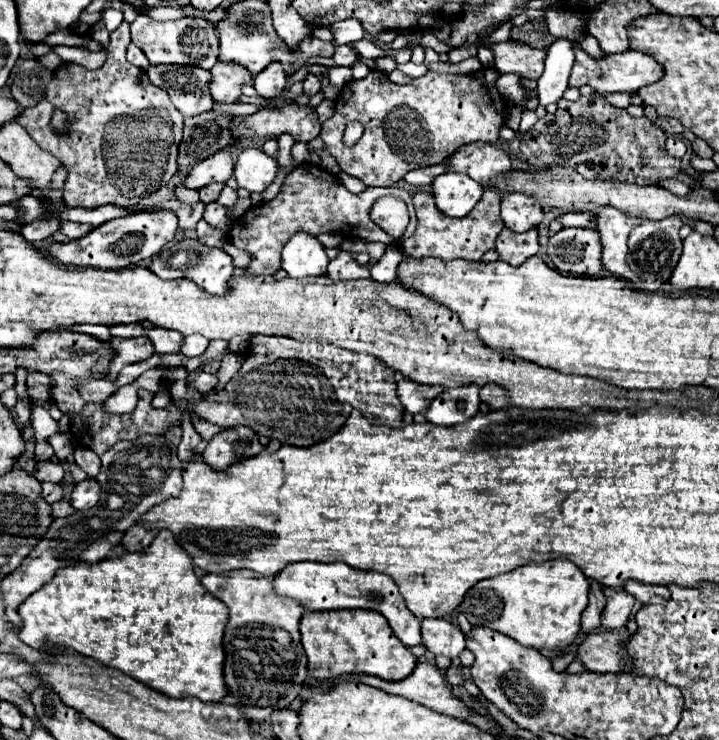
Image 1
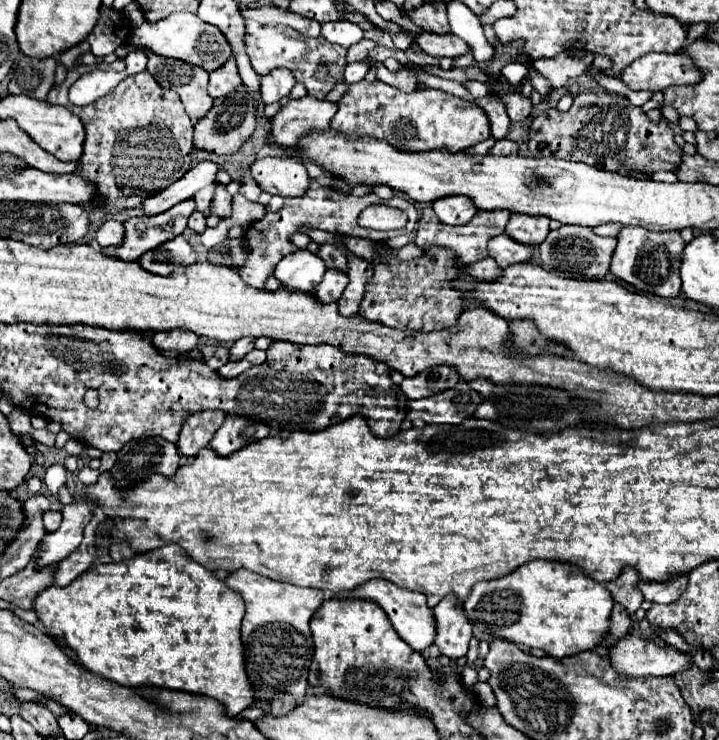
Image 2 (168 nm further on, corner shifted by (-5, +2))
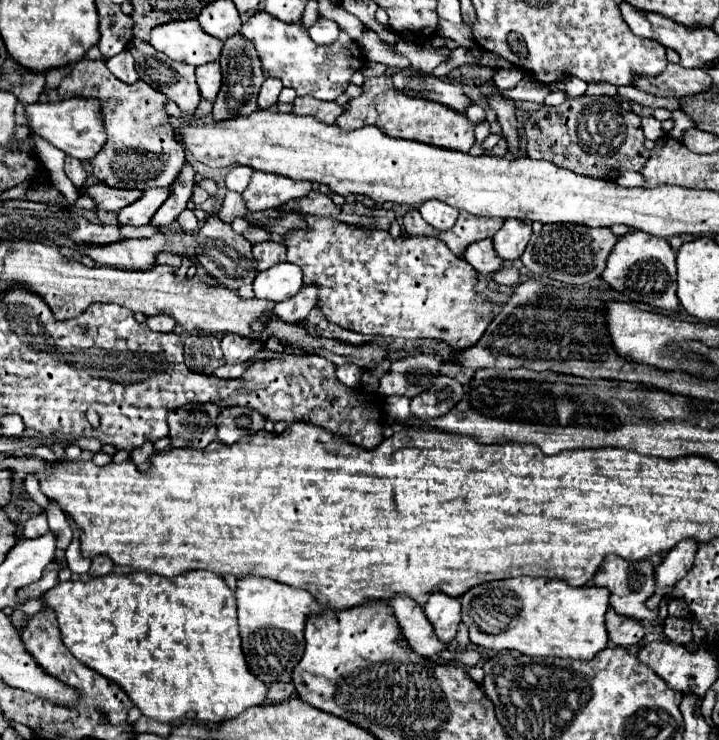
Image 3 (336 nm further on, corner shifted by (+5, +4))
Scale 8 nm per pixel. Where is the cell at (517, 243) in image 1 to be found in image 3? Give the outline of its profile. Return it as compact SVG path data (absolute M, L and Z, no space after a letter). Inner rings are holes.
M487 238L487 240L481 240L481 242L473 242L473 244L465 250L463 258L465 258L479 274L485 274L485 276L497 272L497 270L503 266L503 260L495 254L493 242L491 242L489 238Z

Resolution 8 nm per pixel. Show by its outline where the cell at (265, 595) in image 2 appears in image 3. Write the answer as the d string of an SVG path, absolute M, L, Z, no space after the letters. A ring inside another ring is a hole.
M247 576L235 590L243 652L249 670L267 686L273 682L291 682L291 672L303 656L303 628L309 616L319 616L323 608L301 588L285 586L267 578Z

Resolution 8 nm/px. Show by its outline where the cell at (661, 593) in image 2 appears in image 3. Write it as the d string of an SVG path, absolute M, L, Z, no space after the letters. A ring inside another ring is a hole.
M685 540L673 548L673 552L667 552L663 562L655 570L655 584L657 588L675 586L693 566L693 556L697 552L699 544L693 544L693 540Z

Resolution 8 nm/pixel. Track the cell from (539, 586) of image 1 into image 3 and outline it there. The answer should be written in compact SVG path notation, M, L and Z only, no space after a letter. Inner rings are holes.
M521 576L475 586L459 602L471 644L495 652L517 650L529 656L591 660L609 644L605 630L605 612L609 608L607 588L571 588L563 580ZM475 618L479 624L475 624Z

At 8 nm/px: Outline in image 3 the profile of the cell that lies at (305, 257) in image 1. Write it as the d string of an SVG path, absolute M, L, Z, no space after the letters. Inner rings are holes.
M281 262L265 272L259 272L253 282L255 298L283 302L295 296L303 286L303 272L295 264Z

